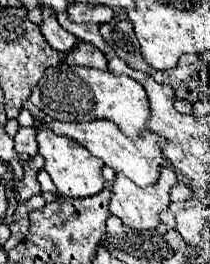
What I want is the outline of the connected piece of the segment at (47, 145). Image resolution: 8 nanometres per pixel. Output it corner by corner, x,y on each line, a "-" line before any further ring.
47,128
37,132
37,142
39,142
39,154
45,158
45,170
49,172
61,196
85,198
85,196
99,194
105,188
105,178
101,174
101,168
105,164
101,158
95,158
85,146
75,144
73,138
55,136
53,130
47,130

